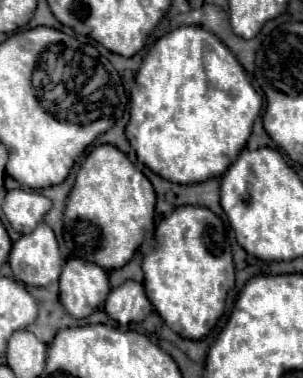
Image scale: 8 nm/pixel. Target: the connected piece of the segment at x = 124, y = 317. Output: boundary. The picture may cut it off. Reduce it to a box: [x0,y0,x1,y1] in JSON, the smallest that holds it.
[104,281,152,325]

